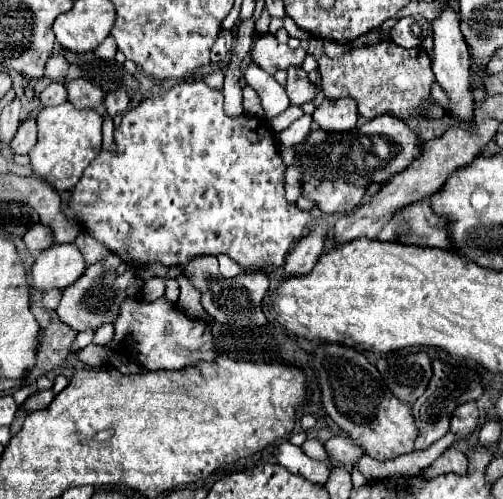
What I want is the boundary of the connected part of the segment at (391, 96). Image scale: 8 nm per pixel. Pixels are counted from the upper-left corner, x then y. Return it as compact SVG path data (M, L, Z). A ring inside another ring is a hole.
M383 40L375 46L353 48L351 52L333 60L321 56L319 72L323 94L329 100L351 96L359 104L359 114L365 120L373 120L385 112L393 112L407 122L417 120L417 104L431 96L431 86L435 82L431 58L423 48L405 50L391 40Z

